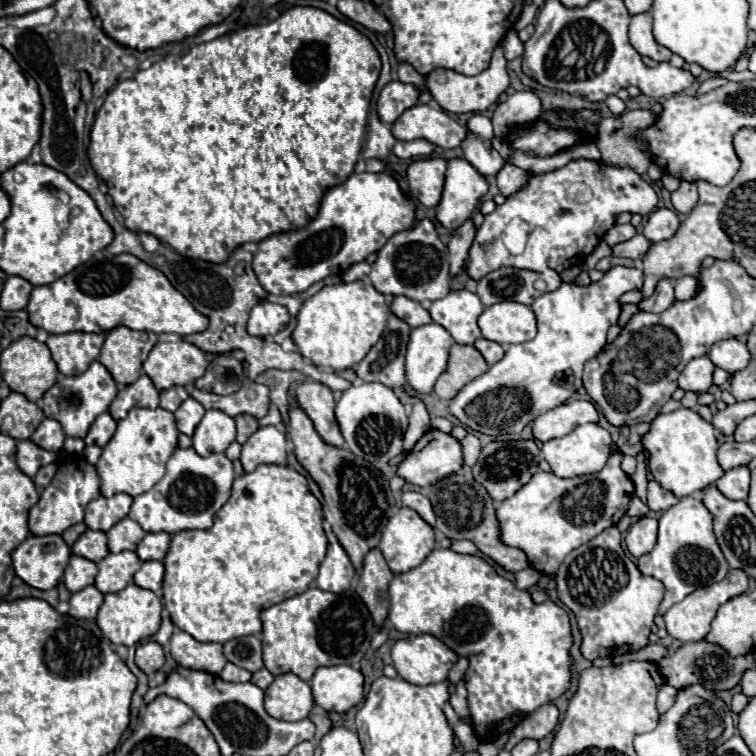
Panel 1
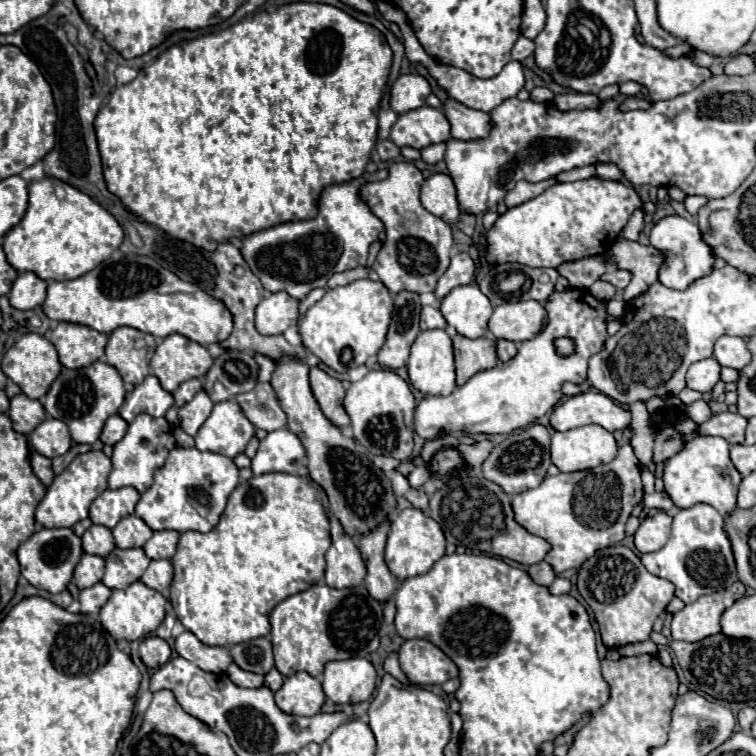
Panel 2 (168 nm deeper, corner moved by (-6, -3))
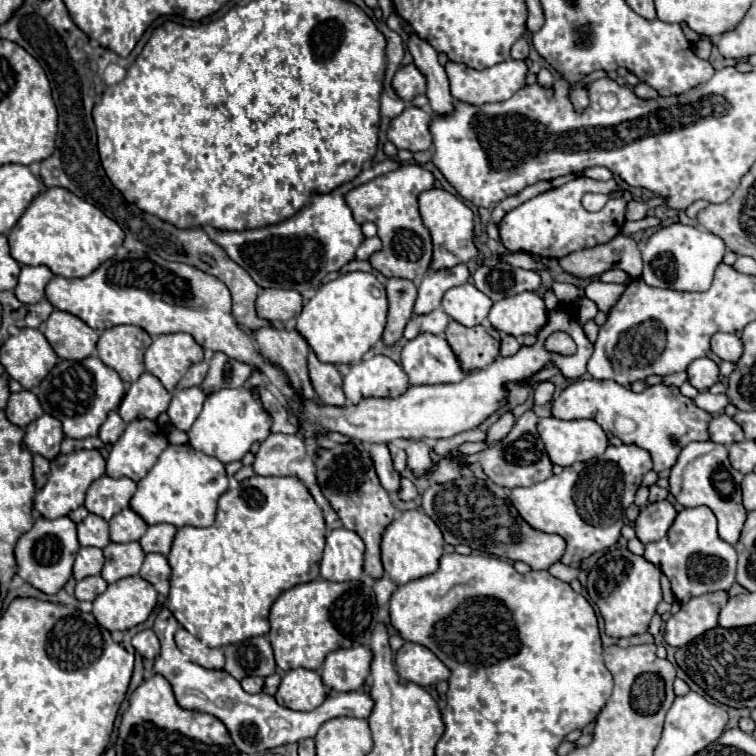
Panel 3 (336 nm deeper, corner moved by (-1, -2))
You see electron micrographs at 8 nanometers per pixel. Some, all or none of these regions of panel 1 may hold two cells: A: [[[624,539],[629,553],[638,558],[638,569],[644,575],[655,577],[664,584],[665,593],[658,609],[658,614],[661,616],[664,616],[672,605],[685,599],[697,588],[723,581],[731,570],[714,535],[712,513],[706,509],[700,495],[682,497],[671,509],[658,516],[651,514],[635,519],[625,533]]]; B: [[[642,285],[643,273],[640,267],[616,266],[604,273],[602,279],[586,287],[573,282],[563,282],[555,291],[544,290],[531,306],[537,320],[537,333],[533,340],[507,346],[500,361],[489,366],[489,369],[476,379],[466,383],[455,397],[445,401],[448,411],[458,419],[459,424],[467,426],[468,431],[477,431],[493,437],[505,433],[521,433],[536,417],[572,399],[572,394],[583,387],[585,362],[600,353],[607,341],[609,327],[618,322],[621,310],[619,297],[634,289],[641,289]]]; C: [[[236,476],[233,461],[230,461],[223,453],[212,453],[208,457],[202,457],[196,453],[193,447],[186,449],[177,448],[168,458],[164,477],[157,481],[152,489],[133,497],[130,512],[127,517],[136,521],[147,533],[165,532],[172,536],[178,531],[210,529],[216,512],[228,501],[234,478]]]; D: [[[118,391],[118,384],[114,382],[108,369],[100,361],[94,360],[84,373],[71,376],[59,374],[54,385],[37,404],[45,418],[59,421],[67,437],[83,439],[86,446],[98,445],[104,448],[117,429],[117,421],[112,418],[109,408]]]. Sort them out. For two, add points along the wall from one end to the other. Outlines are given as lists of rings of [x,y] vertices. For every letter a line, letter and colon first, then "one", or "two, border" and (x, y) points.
A: two, border (658, 516), (655, 545), (638, 558)
B: one
C: one
D: two, border (108, 412), (102, 412), (91, 423), (84, 439)

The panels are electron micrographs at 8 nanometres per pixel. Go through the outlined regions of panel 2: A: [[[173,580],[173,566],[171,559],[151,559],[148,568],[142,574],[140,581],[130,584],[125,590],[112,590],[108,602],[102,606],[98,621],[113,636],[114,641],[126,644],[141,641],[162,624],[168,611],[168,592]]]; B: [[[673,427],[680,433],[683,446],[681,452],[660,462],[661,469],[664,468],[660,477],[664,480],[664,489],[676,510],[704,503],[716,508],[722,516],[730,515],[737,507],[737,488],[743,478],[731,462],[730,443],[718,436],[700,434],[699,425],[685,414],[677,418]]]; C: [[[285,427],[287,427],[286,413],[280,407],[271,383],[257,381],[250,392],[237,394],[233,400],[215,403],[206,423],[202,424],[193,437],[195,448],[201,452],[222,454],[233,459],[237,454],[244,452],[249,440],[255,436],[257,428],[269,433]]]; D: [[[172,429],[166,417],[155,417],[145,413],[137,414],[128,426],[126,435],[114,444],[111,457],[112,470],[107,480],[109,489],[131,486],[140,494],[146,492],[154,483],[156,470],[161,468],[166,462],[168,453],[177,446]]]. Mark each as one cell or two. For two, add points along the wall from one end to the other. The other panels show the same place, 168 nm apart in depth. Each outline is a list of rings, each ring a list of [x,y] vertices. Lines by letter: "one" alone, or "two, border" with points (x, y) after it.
A: two, border (138, 581), (142, 581), (149, 587), (165, 594)
B: one
C: two, border (235, 399), (234, 401), (240, 408), (241, 413), (256, 428)
D: one

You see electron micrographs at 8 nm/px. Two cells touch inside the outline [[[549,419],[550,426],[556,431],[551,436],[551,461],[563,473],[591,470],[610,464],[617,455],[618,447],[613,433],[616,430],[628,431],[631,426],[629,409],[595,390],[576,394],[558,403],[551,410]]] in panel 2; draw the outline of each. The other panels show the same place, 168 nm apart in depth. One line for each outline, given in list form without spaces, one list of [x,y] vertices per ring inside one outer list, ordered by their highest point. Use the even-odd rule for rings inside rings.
[[[595,390],[585,391],[557,404],[550,414],[550,426],[558,432],[599,424],[608,432],[629,430],[631,413],[627,407],[614,402]]]
[[[587,424],[568,432],[554,432],[550,456],[560,472],[572,473],[610,464],[617,447],[612,432],[599,424]]]

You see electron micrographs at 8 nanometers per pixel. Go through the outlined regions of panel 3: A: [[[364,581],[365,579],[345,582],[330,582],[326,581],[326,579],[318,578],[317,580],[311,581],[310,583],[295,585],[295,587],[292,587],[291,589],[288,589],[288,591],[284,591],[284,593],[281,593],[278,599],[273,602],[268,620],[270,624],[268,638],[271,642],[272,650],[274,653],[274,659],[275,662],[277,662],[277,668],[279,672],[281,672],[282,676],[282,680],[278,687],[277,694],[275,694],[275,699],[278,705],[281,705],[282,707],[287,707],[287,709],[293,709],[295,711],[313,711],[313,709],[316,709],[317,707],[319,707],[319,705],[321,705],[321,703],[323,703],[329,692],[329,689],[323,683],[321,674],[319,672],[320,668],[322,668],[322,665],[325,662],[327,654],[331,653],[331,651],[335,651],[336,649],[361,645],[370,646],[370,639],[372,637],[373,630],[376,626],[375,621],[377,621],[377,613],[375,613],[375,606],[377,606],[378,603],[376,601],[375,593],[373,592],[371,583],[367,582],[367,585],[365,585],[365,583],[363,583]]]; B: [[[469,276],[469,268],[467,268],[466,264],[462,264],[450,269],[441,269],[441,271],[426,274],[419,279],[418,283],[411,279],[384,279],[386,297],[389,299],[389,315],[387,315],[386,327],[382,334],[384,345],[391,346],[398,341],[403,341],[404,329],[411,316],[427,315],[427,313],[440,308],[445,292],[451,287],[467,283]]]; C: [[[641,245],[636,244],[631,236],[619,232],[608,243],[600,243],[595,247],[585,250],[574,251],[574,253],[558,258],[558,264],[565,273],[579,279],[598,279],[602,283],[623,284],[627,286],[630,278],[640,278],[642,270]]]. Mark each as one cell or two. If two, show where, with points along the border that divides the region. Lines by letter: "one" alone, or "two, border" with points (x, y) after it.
A: two, border (318, 671), (298, 666), (281, 673)
B: two, border (417, 283), (416, 299), (412, 307), (413, 315)
C: two, border (630, 277), (621, 268), (611, 268), (603, 272), (598, 278)

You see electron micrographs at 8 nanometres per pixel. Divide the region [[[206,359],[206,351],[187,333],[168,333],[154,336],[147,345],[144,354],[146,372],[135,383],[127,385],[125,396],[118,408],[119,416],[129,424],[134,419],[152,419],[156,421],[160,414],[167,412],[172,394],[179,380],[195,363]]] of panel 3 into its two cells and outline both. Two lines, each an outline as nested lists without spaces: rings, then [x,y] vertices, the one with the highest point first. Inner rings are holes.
[[[168,333],[154,336],[152,342],[147,345],[144,354],[146,372],[155,375],[171,394],[175,392],[179,380],[189,370],[189,367],[204,359],[206,359],[206,351],[187,333]]]
[[[143,372],[135,383],[127,385],[125,396],[118,408],[119,416],[125,421],[125,424],[129,424],[134,419],[152,419],[152,421],[156,421],[160,414],[167,412],[171,398],[172,394],[163,387],[163,384],[155,375]]]

